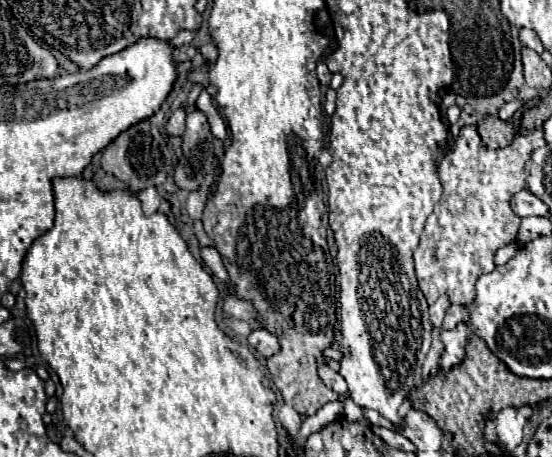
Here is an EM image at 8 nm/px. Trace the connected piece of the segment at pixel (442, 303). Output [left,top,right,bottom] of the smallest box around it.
[429,295,451,327]

